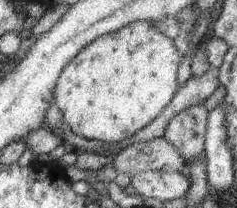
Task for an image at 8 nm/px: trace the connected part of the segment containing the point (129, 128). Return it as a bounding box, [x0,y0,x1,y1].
[54,22,182,144]

